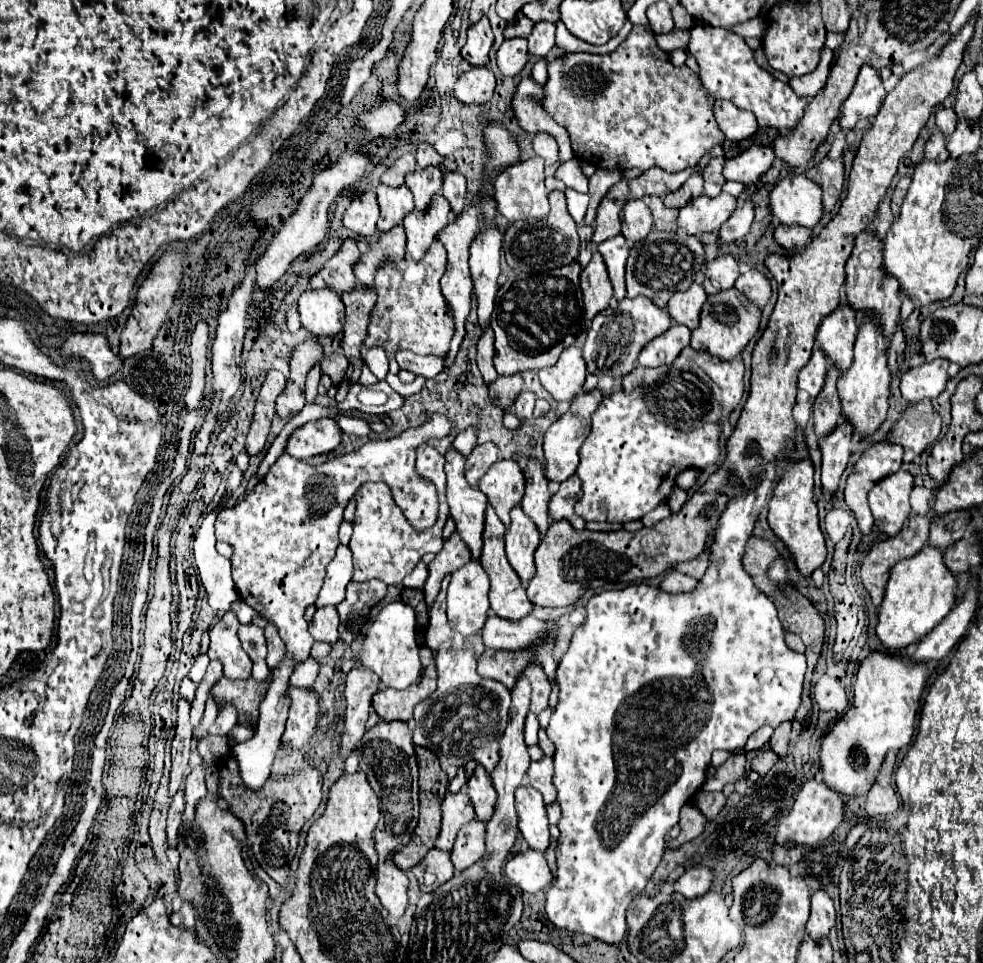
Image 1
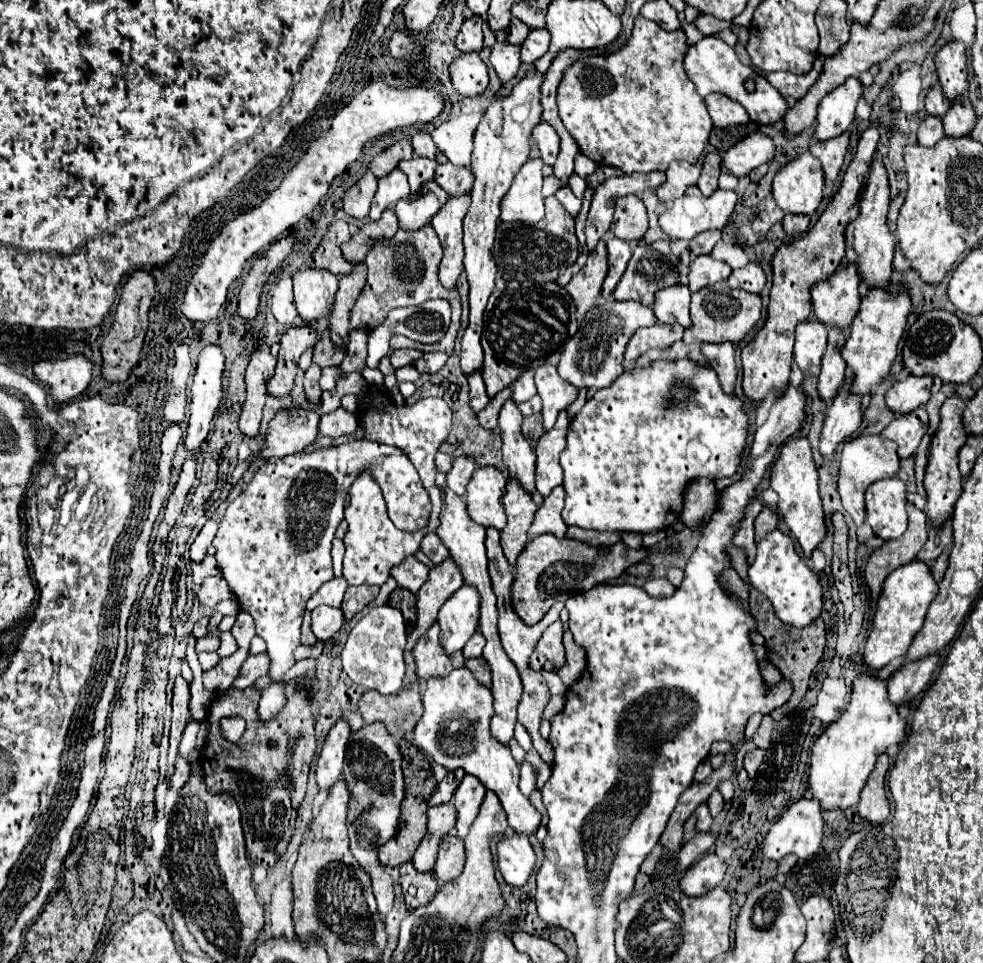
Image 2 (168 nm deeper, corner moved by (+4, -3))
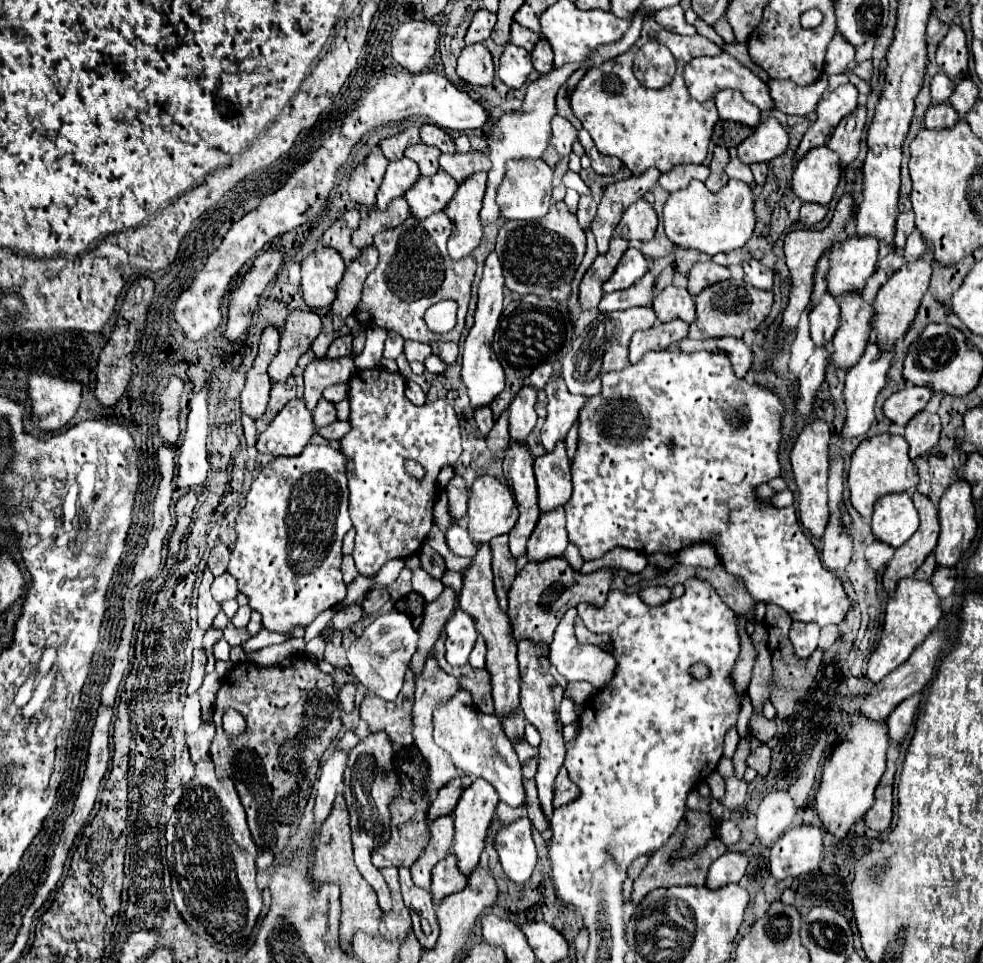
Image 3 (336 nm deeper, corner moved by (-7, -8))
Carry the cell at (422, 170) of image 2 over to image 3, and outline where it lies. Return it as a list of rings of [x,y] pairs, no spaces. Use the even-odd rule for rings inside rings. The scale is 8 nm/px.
[[[417,144],[415,148],[407,148],[405,156],[417,162],[421,176],[433,176],[433,174],[439,172],[437,160],[439,160],[441,152],[437,152],[437,148],[429,148],[427,144]]]

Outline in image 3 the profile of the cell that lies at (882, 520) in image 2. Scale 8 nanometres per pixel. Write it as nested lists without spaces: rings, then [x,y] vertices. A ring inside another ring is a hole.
[[[909,492],[885,494],[877,500],[871,528],[877,540],[893,548],[905,544],[919,528],[919,516]]]

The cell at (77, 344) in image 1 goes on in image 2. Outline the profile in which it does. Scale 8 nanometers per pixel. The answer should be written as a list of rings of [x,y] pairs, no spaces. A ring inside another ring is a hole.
[[[72,355],[62,361],[36,361],[34,375],[40,383],[50,387],[56,403],[66,403],[78,397],[90,383],[92,361],[82,355]]]

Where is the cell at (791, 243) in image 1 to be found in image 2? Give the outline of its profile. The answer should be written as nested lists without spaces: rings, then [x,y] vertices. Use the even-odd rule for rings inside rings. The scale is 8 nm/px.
[[[786,215],[784,217],[784,221],[782,221],[782,225],[784,225],[784,231],[788,233],[788,235],[792,235],[792,237],[800,237],[800,235],[804,235],[806,231],[808,231],[808,225],[810,225],[810,217],[806,215]]]

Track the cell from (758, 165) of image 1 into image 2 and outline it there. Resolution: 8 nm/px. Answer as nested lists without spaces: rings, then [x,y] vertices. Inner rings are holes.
[[[756,131],[748,133],[736,145],[732,145],[722,159],[722,171],[736,177],[748,175],[754,167],[768,163],[774,157],[774,143],[768,135]]]

